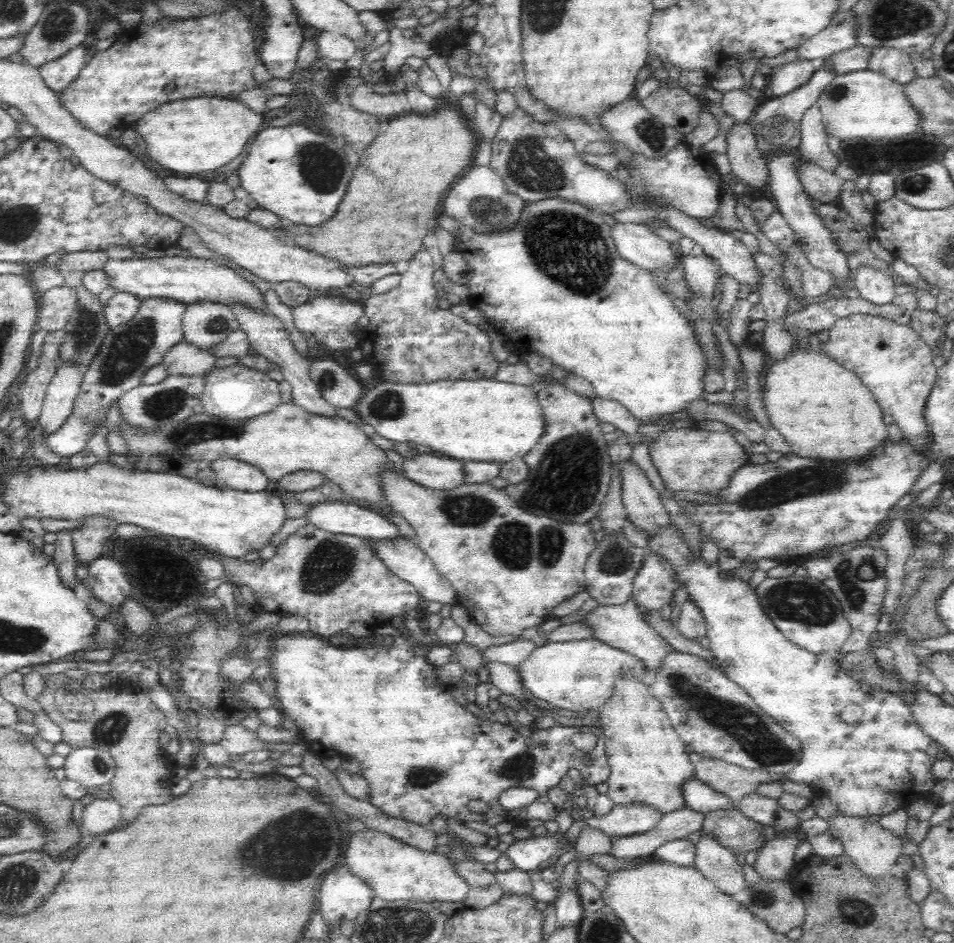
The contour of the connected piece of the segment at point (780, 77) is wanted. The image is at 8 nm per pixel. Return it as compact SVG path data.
M812 60L791 61L779 66L771 71L770 92L774 97L784 96L806 84L817 70L818 63Z

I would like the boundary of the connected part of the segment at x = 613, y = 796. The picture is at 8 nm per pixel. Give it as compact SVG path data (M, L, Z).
M624 675L608 702L595 713L604 727L605 754L611 768L606 796L616 806L646 804L667 815L686 807L684 786L696 779L695 765L648 688L646 683Z

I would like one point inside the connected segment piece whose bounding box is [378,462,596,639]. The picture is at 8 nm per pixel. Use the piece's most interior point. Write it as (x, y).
(510, 568)

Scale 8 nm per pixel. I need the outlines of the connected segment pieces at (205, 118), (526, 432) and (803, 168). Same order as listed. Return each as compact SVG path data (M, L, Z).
M194 96L161 104L158 108L148 111L134 125L137 134L146 142L148 158L158 162L164 170L174 172L176 176L201 176L230 164L244 150L248 141L264 128L266 122L262 115L240 101L216 96Z
M497 379L484 380L442 380L430 384L389 384L384 382L374 390L364 391L354 406L358 416L386 440L412 442L412 445L428 446L432 453L450 456L463 463L504 463L524 458L545 433L544 411L537 394L528 385L500 382Z
M801 162L797 168L804 192L817 204L836 204L844 179L812 163Z

